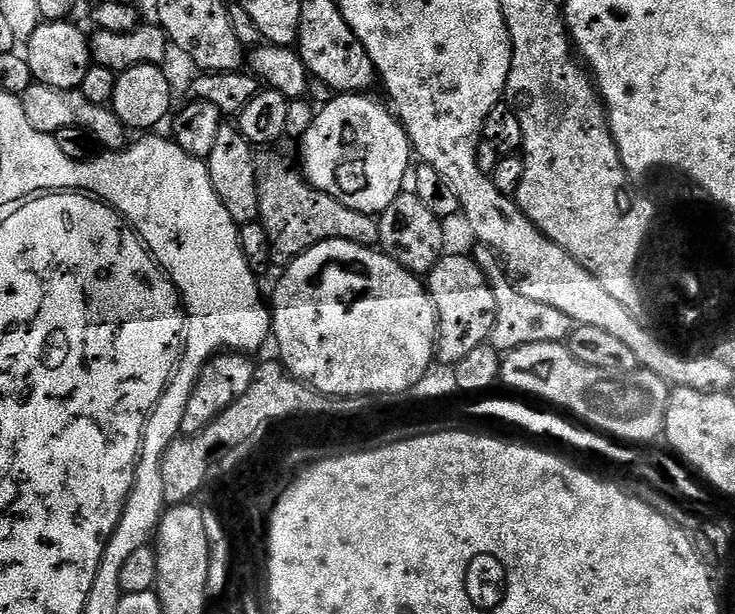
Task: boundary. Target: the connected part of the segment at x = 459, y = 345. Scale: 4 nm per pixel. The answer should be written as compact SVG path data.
M441 256L426 276L426 291L432 297L440 319L438 360L454 366L474 346L489 343L496 325L496 290L484 277L484 272L468 256Z

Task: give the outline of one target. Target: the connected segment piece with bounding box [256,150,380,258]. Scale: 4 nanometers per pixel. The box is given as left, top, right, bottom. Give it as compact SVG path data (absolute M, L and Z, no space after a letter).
M264 150L257 155L256 185L260 203L258 223L270 238L273 257L295 258L327 240L349 240L365 246L379 241L380 226L375 215L350 210L330 194L309 184L303 171L298 170L295 163L292 165L282 153L272 151L276 150Z

